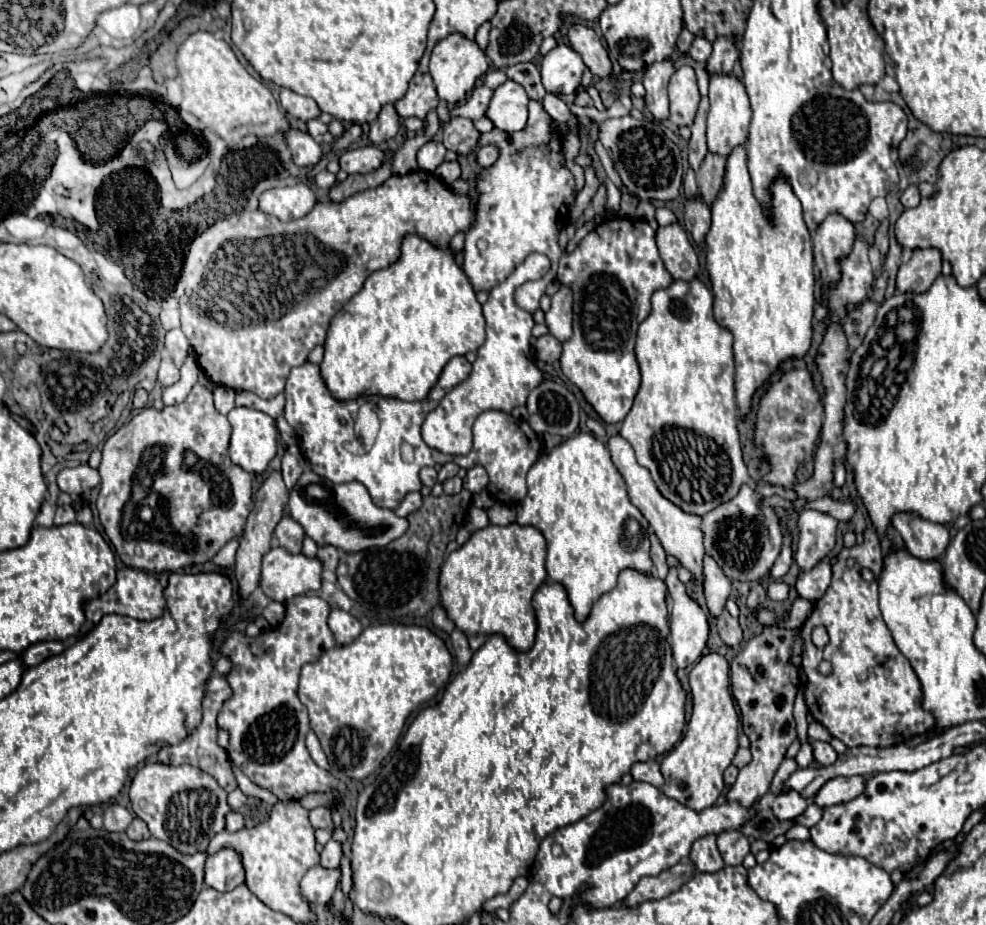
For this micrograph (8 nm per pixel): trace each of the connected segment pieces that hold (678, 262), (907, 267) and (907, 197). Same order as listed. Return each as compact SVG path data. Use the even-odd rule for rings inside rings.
M674 222L656 230L656 244L666 270L674 280L692 280L698 272L698 256L684 228Z
M934 248L914 250L912 258L898 270L896 288L900 292L914 292L914 294L926 292L938 278L940 264L942 264L940 250Z
M908 186L908 188L902 192L900 202L902 202L902 206L904 206L904 208L914 208L914 206L918 206L918 202L920 202L918 186Z

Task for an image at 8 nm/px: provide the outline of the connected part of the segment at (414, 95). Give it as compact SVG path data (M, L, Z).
M416 72L414 78L410 80L408 92L394 106L402 118L408 118L408 116L426 118L428 110L436 108L438 102L440 102L440 98L436 94L436 88L434 88L430 74Z

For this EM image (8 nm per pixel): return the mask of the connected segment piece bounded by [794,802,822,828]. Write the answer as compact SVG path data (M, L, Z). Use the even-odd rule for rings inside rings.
M810 802L808 808L806 808L798 818L794 818L794 822L796 822L796 824L802 824L802 826L806 826L806 828L812 828L820 818L822 818L822 808L816 806L814 802Z

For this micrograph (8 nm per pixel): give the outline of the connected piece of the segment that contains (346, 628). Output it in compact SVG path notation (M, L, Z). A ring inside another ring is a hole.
M332 608L330 616L328 616L328 626L336 636L338 644L346 644L352 642L360 632L362 632L362 624L356 616L352 616L350 612L344 612L340 608Z

